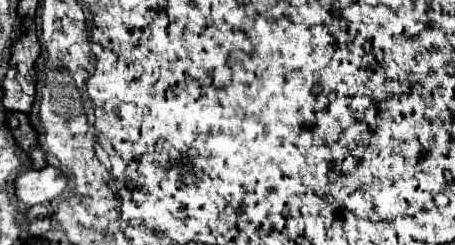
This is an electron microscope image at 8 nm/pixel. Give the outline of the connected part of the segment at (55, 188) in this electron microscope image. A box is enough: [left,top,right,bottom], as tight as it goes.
[16,166,68,206]

